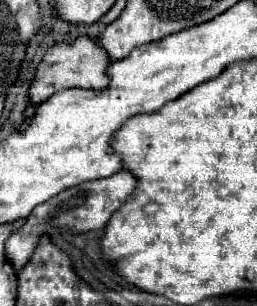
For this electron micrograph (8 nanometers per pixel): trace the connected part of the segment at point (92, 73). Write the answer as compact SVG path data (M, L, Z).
M79 35L73 43L57 43L55 47L51 47L45 53L43 61L39 63L37 77L29 89L29 97L35 105L35 103L41 103L47 97L55 95L61 89L73 89L73 87L103 89L105 85L109 85L109 77L107 77L109 65L111 65L109 53L103 49L103 45L99 45L99 39L95 39L95 37Z

